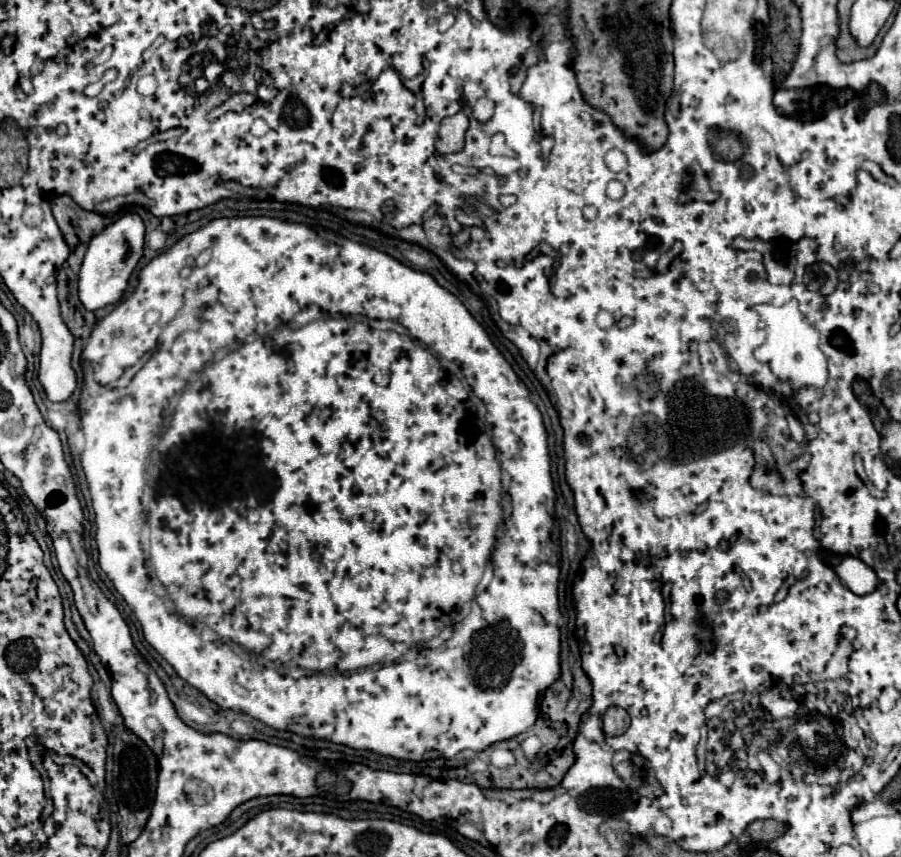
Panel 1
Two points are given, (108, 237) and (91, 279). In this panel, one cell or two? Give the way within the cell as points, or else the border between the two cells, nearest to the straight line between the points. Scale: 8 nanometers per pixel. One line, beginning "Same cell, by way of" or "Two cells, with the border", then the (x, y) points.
Same cell, by way of (92, 258)

